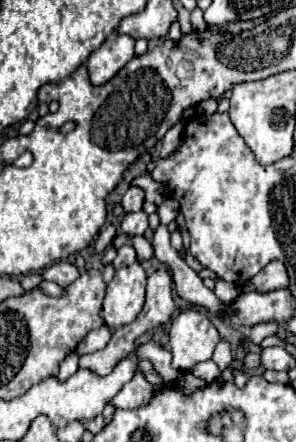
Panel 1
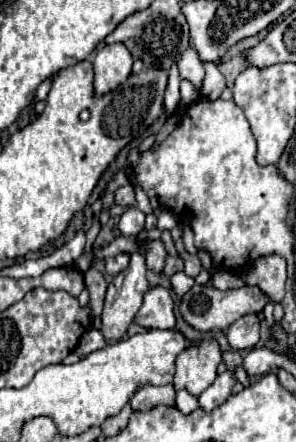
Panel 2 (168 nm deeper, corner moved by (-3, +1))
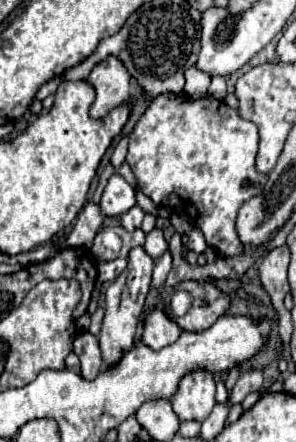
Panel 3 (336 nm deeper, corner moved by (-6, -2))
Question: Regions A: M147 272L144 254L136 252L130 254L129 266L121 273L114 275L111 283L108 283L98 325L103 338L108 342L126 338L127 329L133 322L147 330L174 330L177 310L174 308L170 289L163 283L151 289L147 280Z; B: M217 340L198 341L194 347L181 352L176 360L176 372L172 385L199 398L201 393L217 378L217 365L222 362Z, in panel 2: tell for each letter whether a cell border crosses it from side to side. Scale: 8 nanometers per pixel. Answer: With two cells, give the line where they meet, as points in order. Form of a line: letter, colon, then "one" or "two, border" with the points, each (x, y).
A: two, border (150, 288), (143, 295), (143, 300), (134, 316), (134, 321)
B: one

